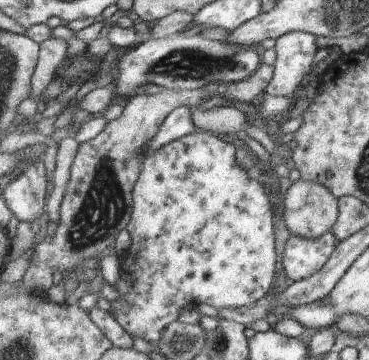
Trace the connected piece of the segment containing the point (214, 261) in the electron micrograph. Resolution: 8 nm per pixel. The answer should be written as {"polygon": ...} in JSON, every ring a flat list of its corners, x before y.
{"polygon":[[201,130,165,145,147,157,147,161,143,165,143,172,135,187,134,213,128,229,133,243,122,259,121,267,124,269,122,269,122,276,116,285,116,289,121,293,123,299,118,303,112,303,116,320,135,338,141,337,149,342,158,343,167,327,180,320,181,313,186,308,197,307,200,303,207,303,216,308,248,307,248,305,262,301,270,293,282,264,278,257,279,242,276,241,276,225,274,225,274,206,276,206,278,198,270,195,259,179,252,179,248,175,248,170,240,167,237,149,236,146,220,139,217,134]]}

